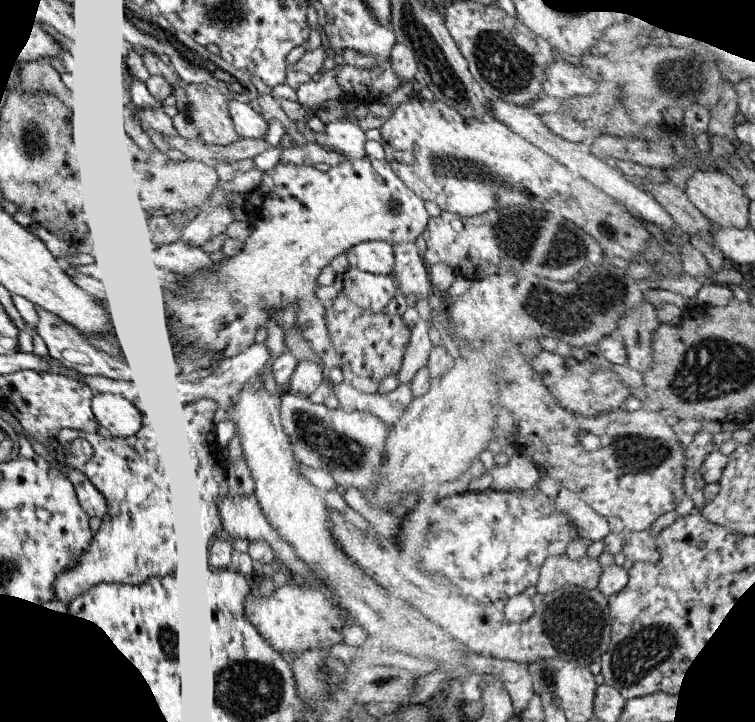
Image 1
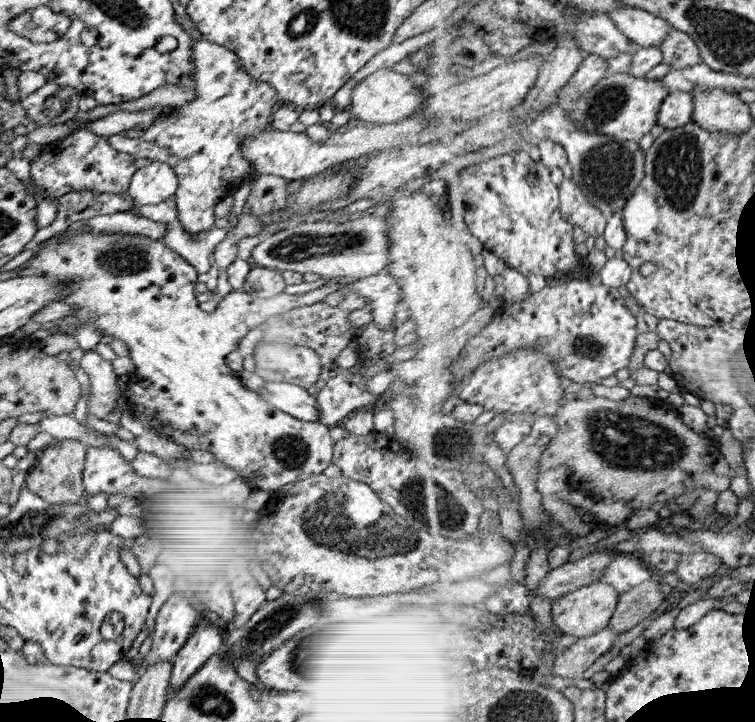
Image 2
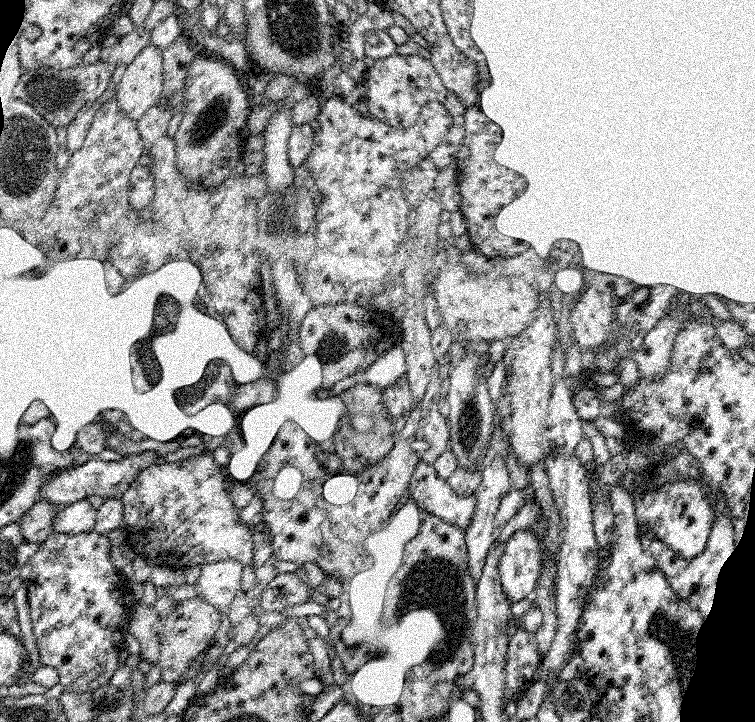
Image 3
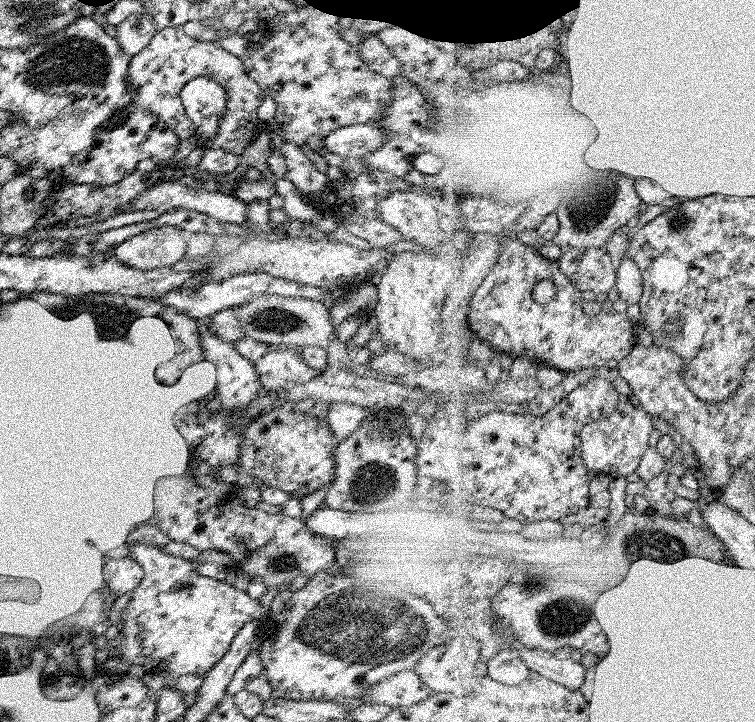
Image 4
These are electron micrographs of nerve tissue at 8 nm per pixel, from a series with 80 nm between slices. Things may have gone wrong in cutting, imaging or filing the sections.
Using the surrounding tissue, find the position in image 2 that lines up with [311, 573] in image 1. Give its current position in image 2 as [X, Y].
[376, 133]

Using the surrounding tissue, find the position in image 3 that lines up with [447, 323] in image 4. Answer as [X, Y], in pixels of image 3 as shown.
[484, 275]

